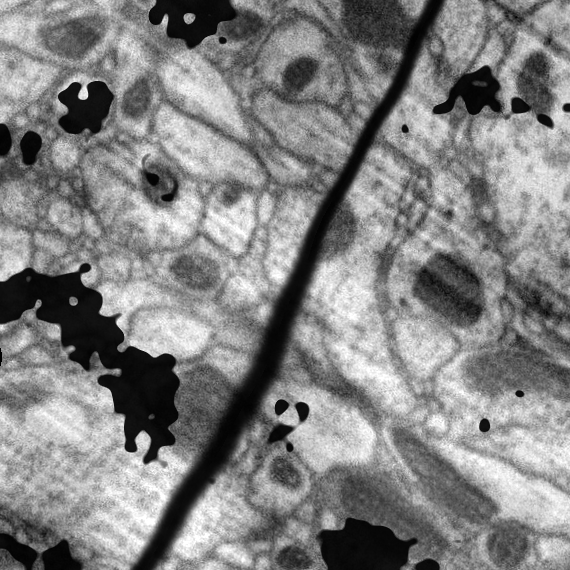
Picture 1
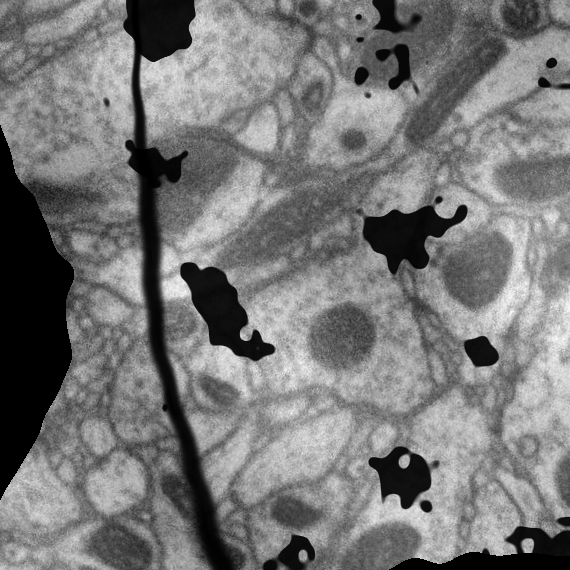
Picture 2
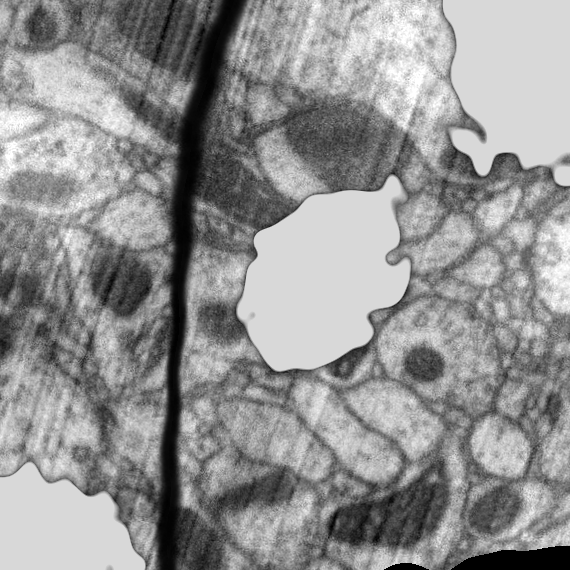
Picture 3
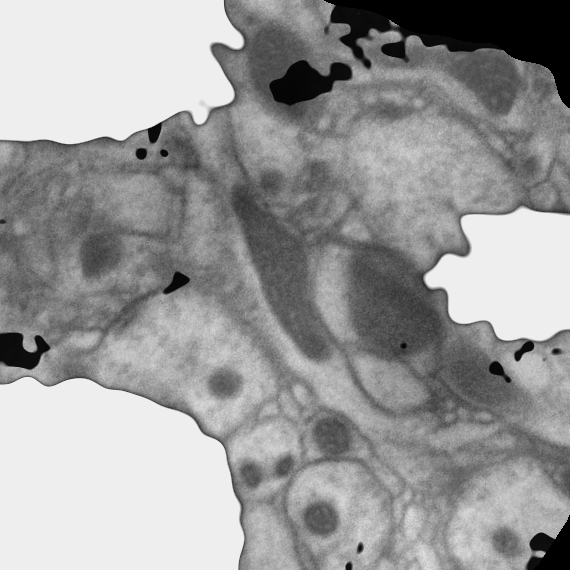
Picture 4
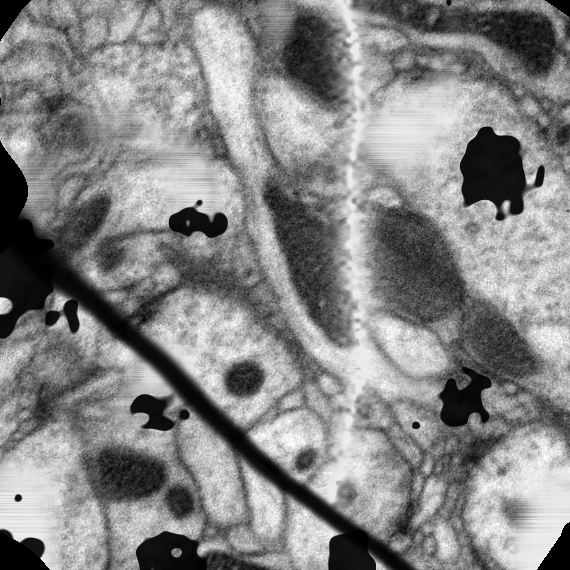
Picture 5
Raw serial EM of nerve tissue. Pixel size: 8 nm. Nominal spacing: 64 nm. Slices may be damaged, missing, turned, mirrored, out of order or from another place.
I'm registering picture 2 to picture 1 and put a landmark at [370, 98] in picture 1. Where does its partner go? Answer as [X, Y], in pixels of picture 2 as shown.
[361, 483]

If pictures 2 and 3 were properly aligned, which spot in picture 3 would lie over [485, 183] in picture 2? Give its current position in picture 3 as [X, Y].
[108, 190]

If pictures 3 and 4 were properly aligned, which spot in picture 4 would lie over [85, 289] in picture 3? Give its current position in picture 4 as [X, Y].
[73, 232]

